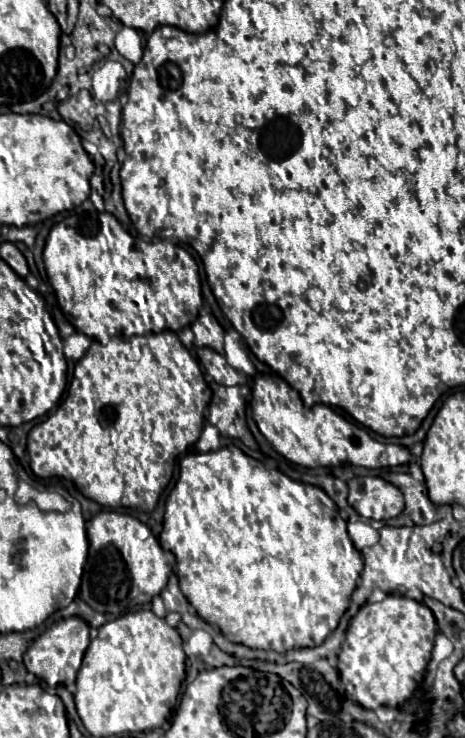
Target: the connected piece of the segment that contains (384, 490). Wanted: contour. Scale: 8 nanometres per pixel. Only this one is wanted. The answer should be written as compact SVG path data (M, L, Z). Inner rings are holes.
M357 476L347 484L349 504L365 518L389 520L399 516L405 508L401 490L379 476Z

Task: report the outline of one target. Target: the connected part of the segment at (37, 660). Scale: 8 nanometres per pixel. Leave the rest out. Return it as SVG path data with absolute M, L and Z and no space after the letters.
M73 616L73 618L65 618L61 622L54 623L51 628L47 629L47 632L43 632L29 646L29 650L23 656L23 662L31 674L45 680L49 686L55 688L55 686L63 684L69 690L73 690L75 676L77 676L77 670L81 668L81 660L85 656L87 646L89 646L89 626L85 620Z

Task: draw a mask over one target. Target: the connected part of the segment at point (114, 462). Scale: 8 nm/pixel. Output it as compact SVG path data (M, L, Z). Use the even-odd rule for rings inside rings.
M171 330L115 338L109 344L95 340L77 362L67 392L69 396L29 432L27 452L33 474L39 478L61 476L71 480L81 488L83 496L101 506L153 512L161 492L171 480L177 458L199 440L205 426L205 408L211 400L211 388L205 382L199 362Z

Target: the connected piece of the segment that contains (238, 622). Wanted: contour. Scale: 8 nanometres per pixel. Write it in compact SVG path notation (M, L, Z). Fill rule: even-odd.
M233 444L225 446L217 452L207 452L207 454L191 452L187 456L183 456L183 460L179 464L179 480L177 480L175 488L171 490L171 494L167 498L163 532L159 536L159 542L161 542L163 548L167 548L175 554L177 564L173 567L173 573L178 577L183 594L187 596L187 600L191 596L191 606L197 610L197 614L205 622L209 622L213 626L219 626L219 630L231 642L245 644L249 648L263 648L263 650L277 650L277 652L287 652L291 648L319 646L327 638L327 634L331 634L337 628L339 618L347 610L351 594L353 594L355 584L357 584L357 578L363 570L363 556L353 546L353 542L349 538L347 522L339 516L339 510L337 510L335 502L321 488L291 480L279 469L269 469L263 462L243 454Z

